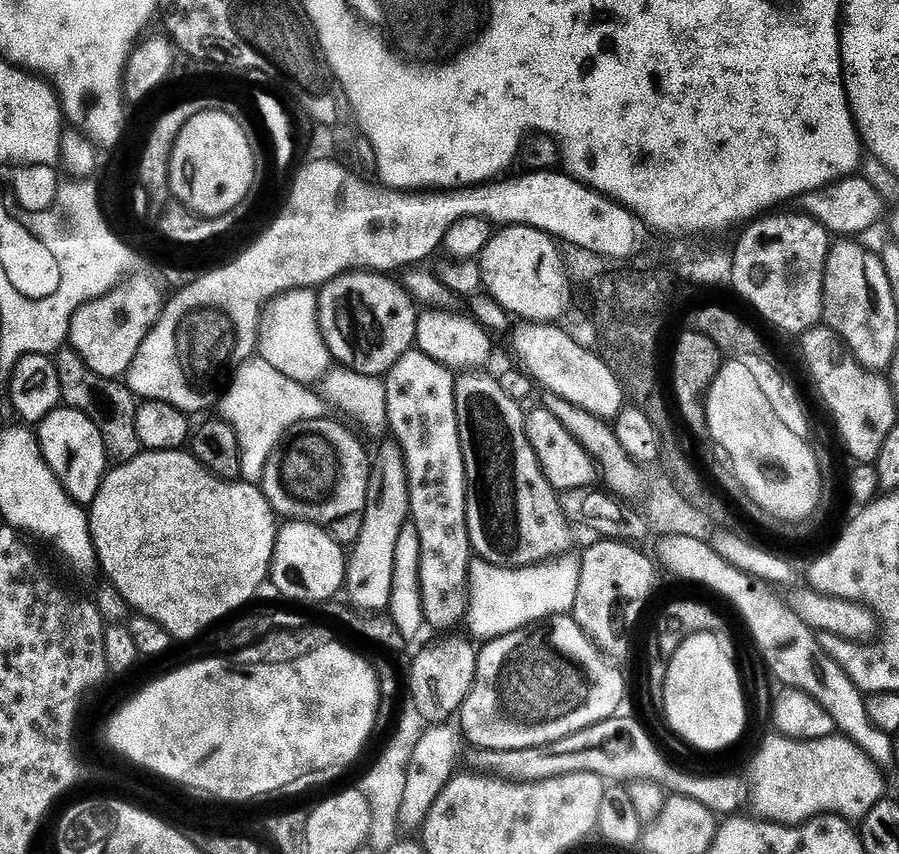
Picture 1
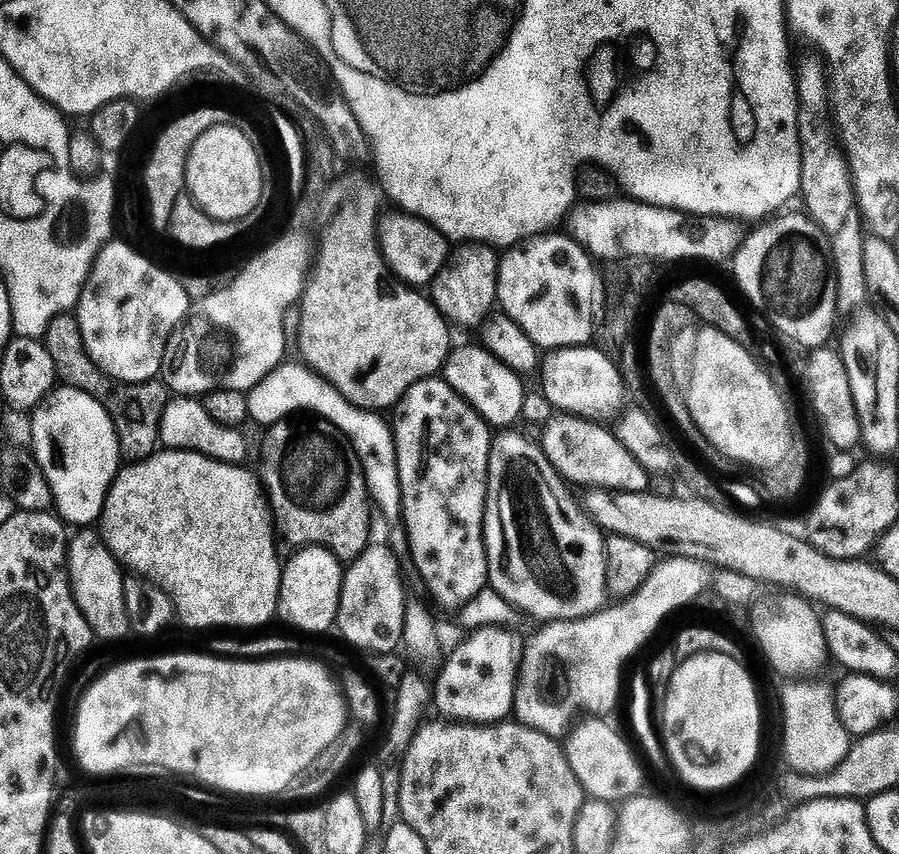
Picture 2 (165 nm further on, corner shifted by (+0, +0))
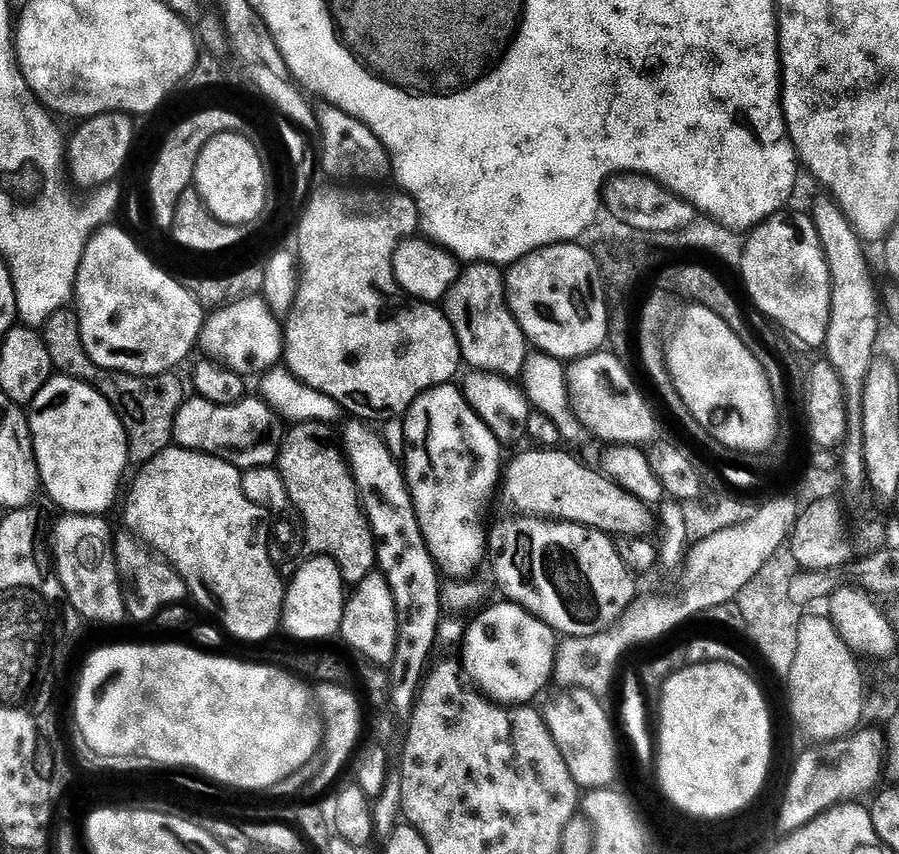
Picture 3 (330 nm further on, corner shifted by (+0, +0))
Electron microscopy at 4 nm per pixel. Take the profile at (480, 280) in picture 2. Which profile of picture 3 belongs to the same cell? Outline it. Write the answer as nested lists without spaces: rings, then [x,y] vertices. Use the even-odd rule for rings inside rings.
[[[469,263],[444,297],[442,307],[450,326],[454,326],[463,363],[469,369],[516,378],[528,362],[530,341],[510,310],[504,278],[505,273],[495,264]]]

